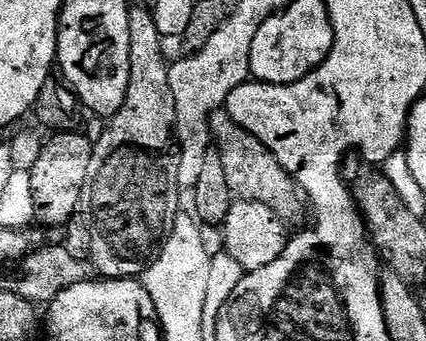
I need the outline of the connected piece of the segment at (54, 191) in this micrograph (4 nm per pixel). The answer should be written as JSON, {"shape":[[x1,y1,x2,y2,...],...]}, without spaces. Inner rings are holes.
{"shape":[[56,132,43,145,37,166,31,168,33,182,33,210,35,219,44,229,62,229,80,211,85,190,85,178,89,178,89,158,93,158,92,137,78,132]]}

